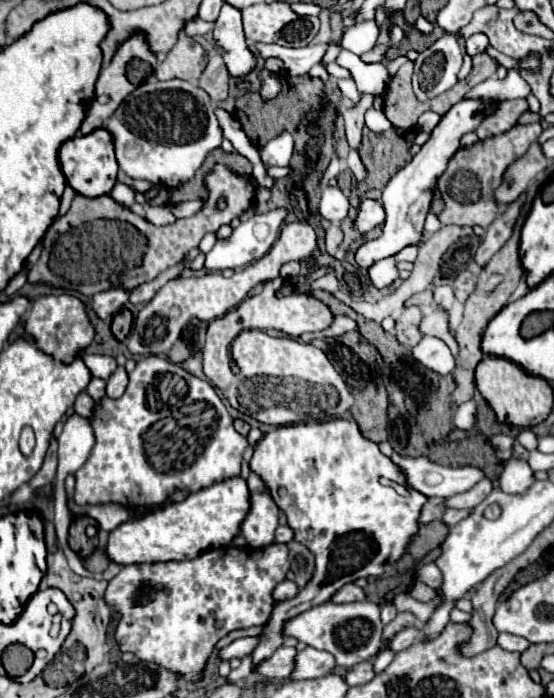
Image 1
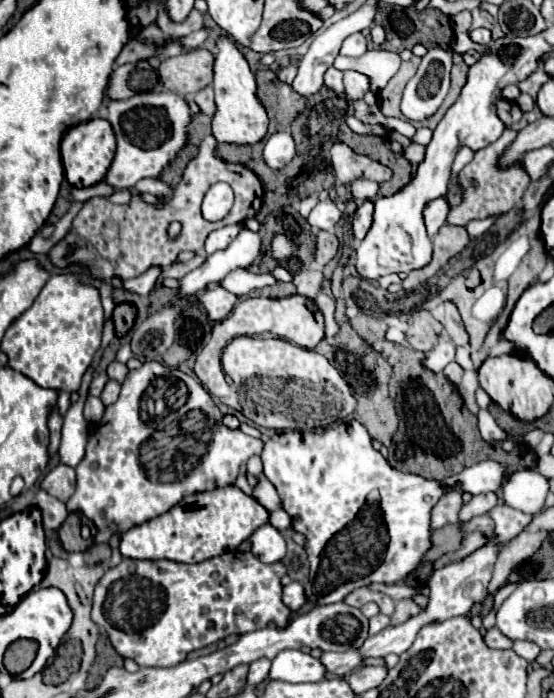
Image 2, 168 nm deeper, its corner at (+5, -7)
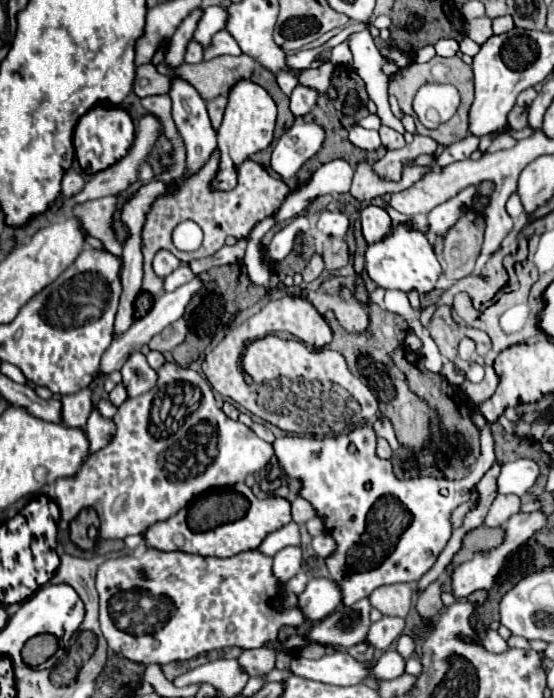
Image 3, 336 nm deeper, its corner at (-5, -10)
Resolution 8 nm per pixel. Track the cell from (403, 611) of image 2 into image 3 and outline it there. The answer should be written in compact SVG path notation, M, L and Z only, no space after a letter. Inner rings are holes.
M440 582L430 584L430 586L418 596L418 602L416 602L416 610L418 610L418 614L424 616L424 618L436 616L436 614L444 608L440 596L442 596L442 584L440 584Z

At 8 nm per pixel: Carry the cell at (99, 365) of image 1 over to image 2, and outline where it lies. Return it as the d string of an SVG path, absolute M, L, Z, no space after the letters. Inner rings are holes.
M112 361L110 365L108 365L108 369L106 369L106 373L108 373L108 377L110 379L114 379L114 381L124 381L124 377L126 377L126 373L128 373L128 369L126 369L126 365L124 363L118 363L118 361Z

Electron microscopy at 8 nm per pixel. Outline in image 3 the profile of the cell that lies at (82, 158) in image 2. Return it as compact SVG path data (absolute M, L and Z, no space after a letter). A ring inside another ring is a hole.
M96 104L90 112L86 112L86 116L82 116L82 120L76 124L74 130L76 158L86 174L96 174L116 164L120 158L126 156L132 142L134 142L134 120L130 108L122 108L122 106Z

